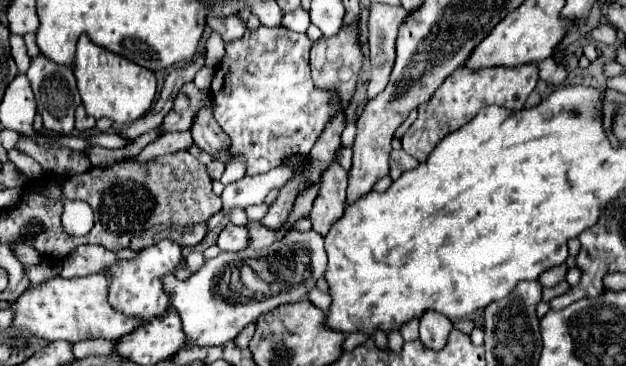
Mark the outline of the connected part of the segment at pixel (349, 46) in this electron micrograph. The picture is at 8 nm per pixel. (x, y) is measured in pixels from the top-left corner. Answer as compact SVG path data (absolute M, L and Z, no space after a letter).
M348 24L344 28L340 28L340 32L332 38L318 38L312 46L310 52L310 64L312 64L312 78L316 82L318 88L336 88L340 92L342 98L342 106L348 104L348 100L354 94L356 88L356 80L358 80L358 72L362 70L362 48L360 48L360 28L358 24Z

